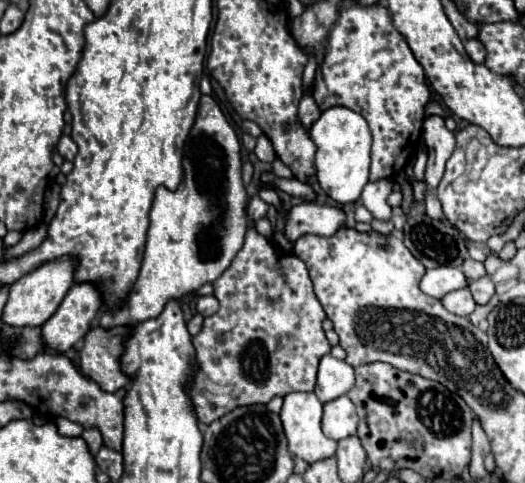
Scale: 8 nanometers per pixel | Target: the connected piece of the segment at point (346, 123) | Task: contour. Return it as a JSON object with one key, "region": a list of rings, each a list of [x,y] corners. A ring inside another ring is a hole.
{"region":[[[335,106],[319,116],[319,120],[311,126],[309,134],[317,146],[315,174],[323,192],[341,204],[357,202],[363,186],[369,182],[371,132],[365,118],[349,108]]]}

